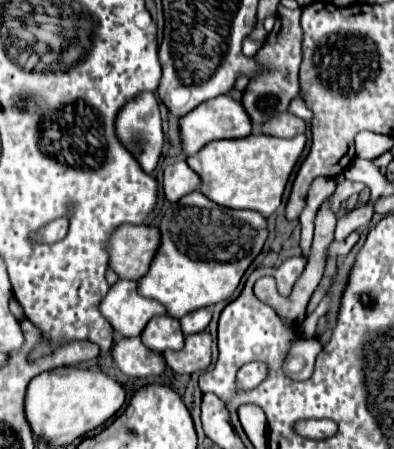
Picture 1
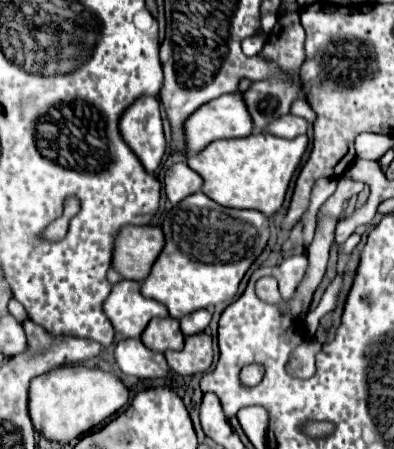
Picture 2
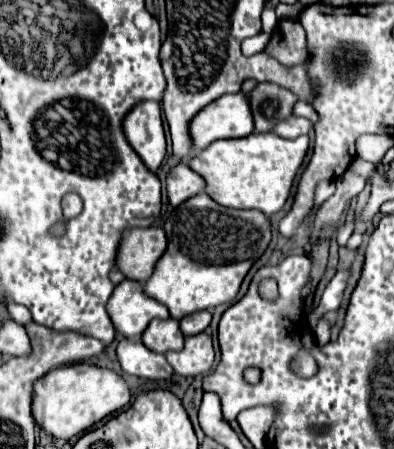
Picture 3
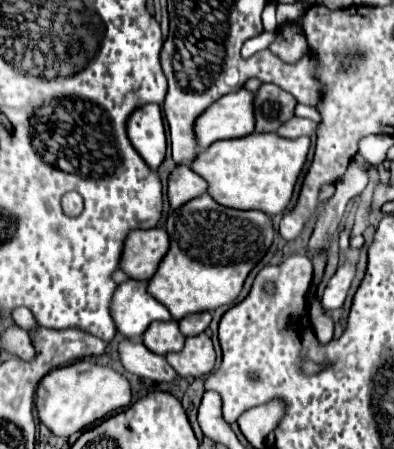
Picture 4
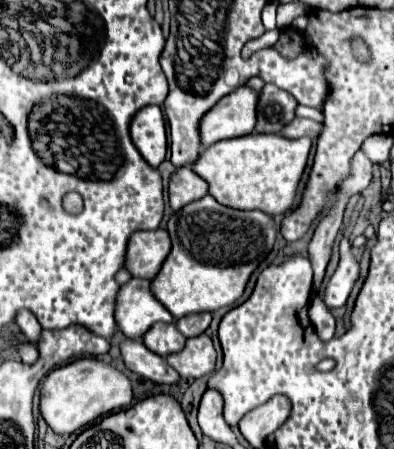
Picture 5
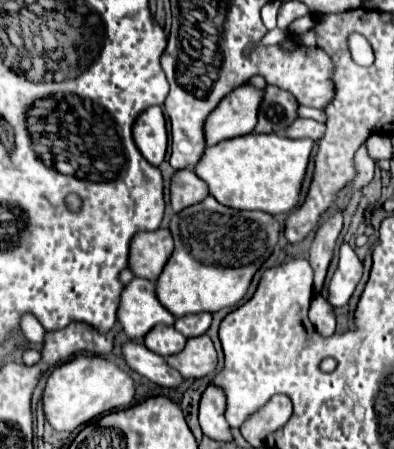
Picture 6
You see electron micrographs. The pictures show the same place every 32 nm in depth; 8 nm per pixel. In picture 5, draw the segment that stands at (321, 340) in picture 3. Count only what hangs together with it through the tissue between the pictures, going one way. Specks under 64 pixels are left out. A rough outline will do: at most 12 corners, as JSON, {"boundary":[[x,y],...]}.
{"boundary":[[318,296],[310,302],[310,322],[320,340],[334,336],[334,316]]}

